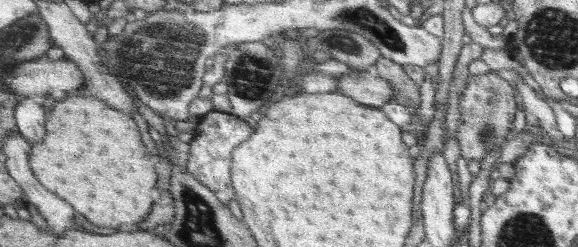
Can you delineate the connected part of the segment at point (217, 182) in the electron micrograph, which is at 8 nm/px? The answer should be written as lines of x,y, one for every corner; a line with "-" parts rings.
213,110
199,119
195,127
195,138
190,143
190,156
186,170
208,187
217,200
225,206
236,197
231,180
230,171
232,166
231,152
237,144
243,143
254,129
239,116

